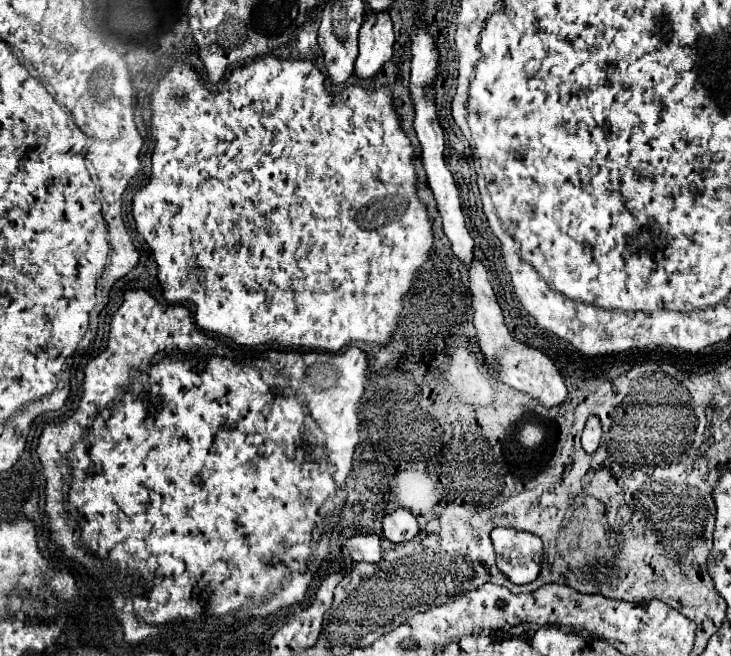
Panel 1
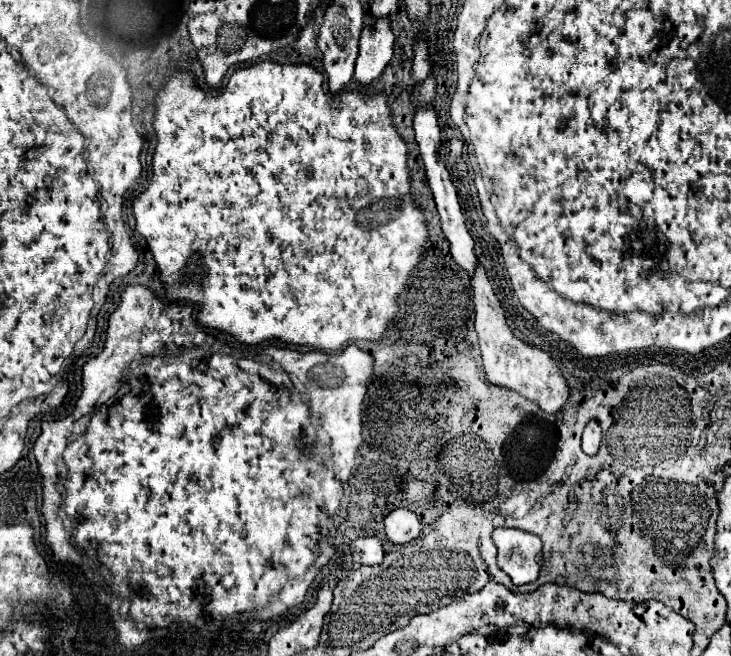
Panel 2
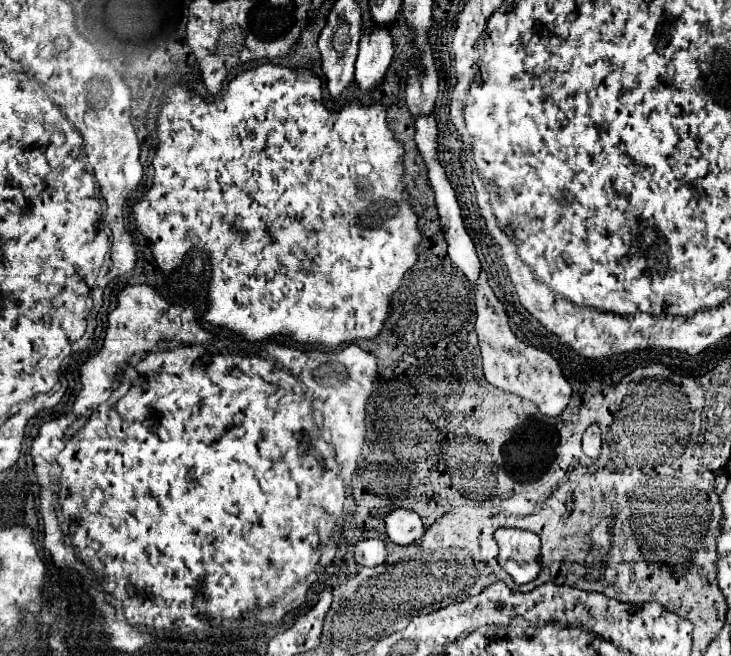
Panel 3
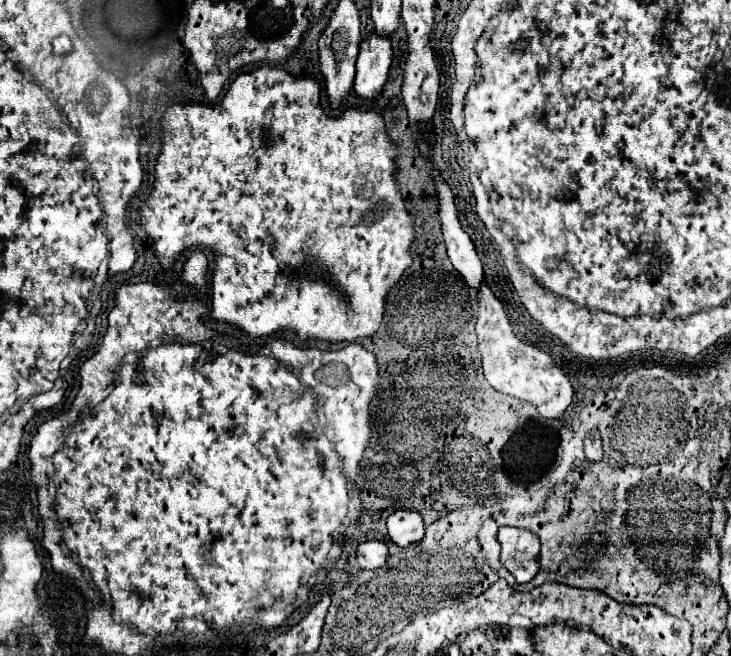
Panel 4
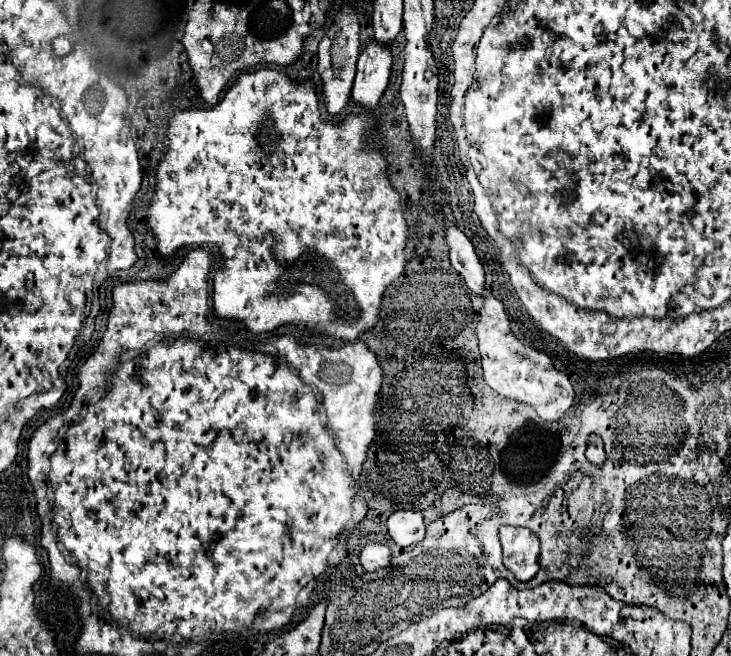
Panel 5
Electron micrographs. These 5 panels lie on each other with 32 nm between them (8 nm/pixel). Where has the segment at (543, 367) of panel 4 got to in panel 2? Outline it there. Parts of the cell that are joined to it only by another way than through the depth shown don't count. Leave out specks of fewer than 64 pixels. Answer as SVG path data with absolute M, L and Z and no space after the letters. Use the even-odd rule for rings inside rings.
M482 264L476 266L476 272L470 282L472 282L472 296L474 296L472 300L474 300L474 314L476 314L474 324L476 324L480 350L482 350L482 358L484 358L484 370L488 374L488 380L492 384L516 390L518 394L526 396L528 400L534 400L544 412L556 414L558 410L562 410L562 406L568 400L570 388L568 388L560 368L556 366L556 362L544 350L528 346L512 334L512 330L506 324L504 310L502 310L496 294L492 292L492 286L488 282L488 276L486 276L486 270L482 268Z

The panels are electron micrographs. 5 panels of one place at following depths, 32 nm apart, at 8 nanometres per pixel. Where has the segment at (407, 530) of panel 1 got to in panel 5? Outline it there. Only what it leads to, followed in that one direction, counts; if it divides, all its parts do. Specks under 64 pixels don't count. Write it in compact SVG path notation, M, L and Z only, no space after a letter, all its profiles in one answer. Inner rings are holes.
M398 510L388 518L388 534L398 546L410 546L424 540L426 524L420 512Z

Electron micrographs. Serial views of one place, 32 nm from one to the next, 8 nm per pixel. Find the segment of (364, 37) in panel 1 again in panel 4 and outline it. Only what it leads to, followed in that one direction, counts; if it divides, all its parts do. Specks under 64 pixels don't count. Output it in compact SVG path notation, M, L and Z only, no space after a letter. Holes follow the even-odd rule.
M372 32L360 42L360 54L356 60L354 90L358 96L374 98L382 92L388 80L388 68L392 64L392 44L388 36L376 36Z

